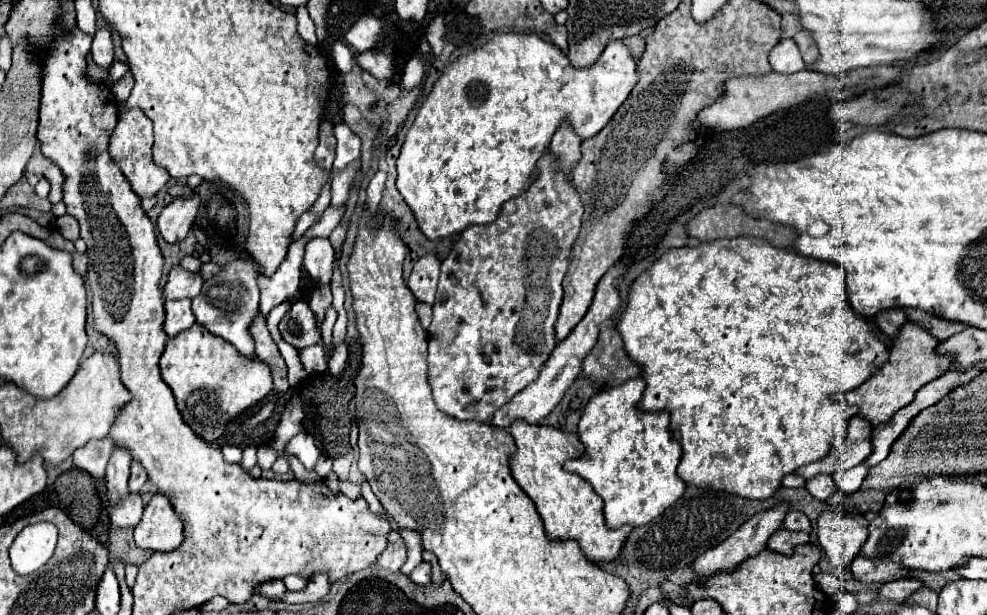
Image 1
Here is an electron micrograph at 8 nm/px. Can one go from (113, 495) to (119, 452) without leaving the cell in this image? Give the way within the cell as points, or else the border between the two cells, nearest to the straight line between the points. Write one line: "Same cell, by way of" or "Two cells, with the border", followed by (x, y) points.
Same cell, by way of (117, 480)

